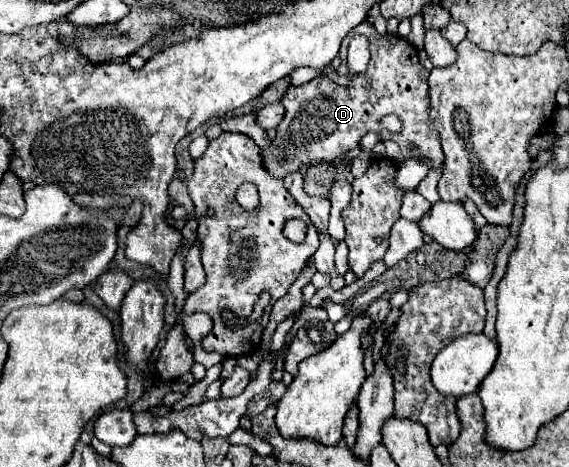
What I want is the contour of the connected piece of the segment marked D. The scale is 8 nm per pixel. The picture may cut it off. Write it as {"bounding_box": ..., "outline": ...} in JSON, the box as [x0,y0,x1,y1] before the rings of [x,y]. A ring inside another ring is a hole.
{"bounding_box":[261,21,443,179],"outline":[[[367,21],[357,25],[349,33],[365,35],[369,39],[371,61],[365,73],[349,79],[347,85],[337,85],[327,77],[315,77],[305,85],[289,85],[281,97],[285,117],[277,125],[277,135],[267,149],[261,149],[261,159],[271,177],[283,179],[285,175],[299,171],[301,165],[311,167],[319,163],[333,163],[343,153],[355,149],[361,137],[369,131],[381,135],[381,139],[395,141],[405,157],[423,155],[431,159],[431,167],[443,163],[443,149],[429,121],[429,71],[419,63],[417,49],[399,35],[379,35]],[[385,115],[397,115],[403,121],[401,133],[391,133],[381,127]]]}

